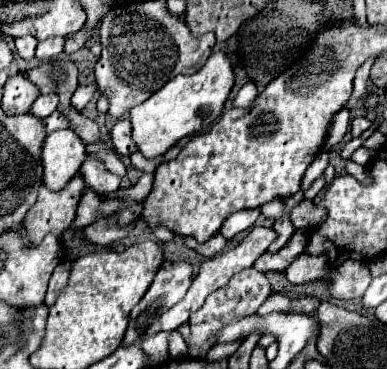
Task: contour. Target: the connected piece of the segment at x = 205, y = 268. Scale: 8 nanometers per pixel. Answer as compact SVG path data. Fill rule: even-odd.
M253 227L251 233L249 233L237 247L233 247L233 249L227 251L227 253L221 253L221 255L217 255L217 257L211 257L211 259L203 261L201 267L199 267L199 273L193 277L193 283L191 283L189 291L185 293L185 297L183 297L177 305L173 305L169 311L165 311L165 313L147 329L147 335L159 333L159 331L173 331L173 329L177 329L179 325L183 325L185 321L189 321L189 315L191 315L193 311L197 311L197 309L203 305L203 301L207 299L209 293L213 293L215 289L223 287L223 285L225 285L233 275L237 275L239 271L251 267L251 265L255 263L255 259L261 257L261 255L267 251L267 247L269 247L275 239L277 239L277 233L275 233L273 229Z

